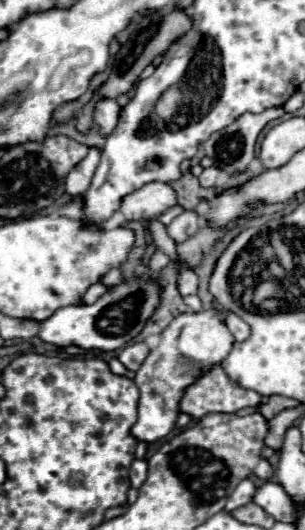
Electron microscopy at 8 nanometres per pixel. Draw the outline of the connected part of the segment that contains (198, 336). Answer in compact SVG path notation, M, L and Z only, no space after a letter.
M200 310L188 312L174 318L168 328L162 332L162 340L158 348L154 348L140 370L136 372L136 386L140 390L138 402L138 422L132 426L132 436L140 442L156 442L164 438L176 424L178 418L178 402L186 386L190 386L198 374L206 372L214 364L220 364L234 344L234 336L226 328L220 312Z

